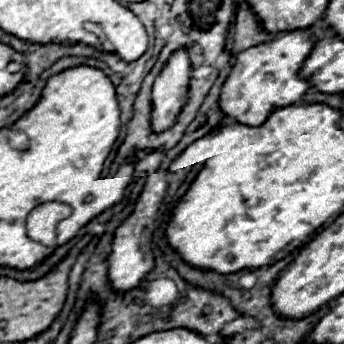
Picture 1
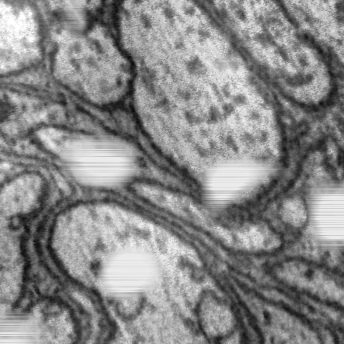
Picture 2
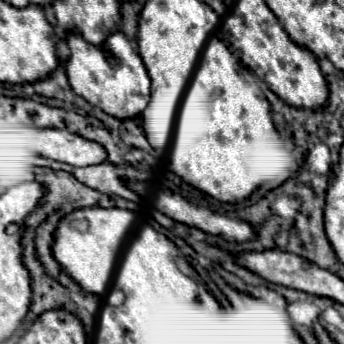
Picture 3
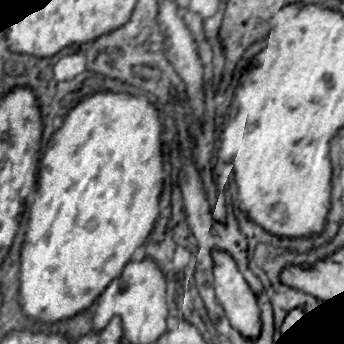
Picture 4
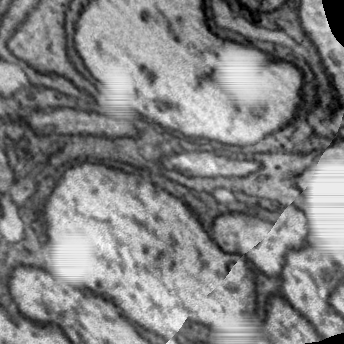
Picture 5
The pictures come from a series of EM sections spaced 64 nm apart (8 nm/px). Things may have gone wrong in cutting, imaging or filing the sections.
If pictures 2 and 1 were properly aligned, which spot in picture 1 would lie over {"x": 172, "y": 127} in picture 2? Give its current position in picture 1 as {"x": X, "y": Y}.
{"x": 235, "y": 167}

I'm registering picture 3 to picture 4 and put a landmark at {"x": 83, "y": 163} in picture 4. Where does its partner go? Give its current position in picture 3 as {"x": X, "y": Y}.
{"x": 231, "y": 116}

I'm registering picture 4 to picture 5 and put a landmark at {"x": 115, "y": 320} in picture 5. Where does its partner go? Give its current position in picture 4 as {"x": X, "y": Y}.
{"x": 21, "y": 194}

